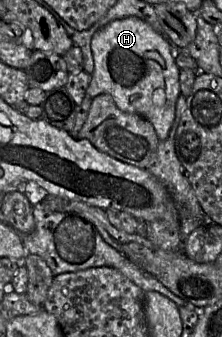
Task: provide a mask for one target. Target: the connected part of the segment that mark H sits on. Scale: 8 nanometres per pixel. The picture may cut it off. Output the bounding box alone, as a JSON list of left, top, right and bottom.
[87,16,180,140]

